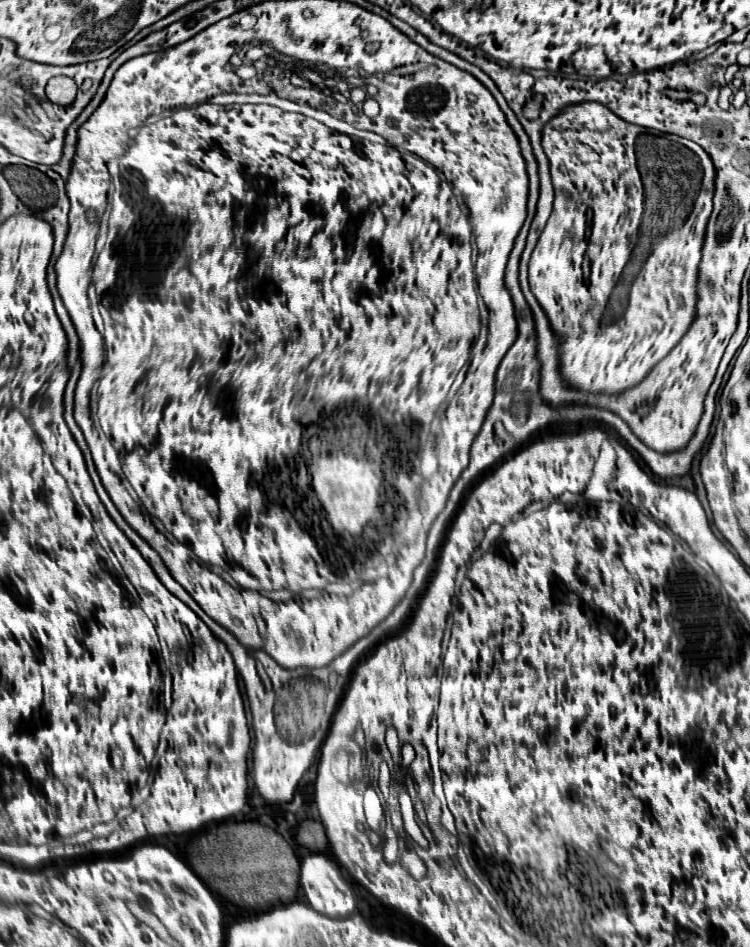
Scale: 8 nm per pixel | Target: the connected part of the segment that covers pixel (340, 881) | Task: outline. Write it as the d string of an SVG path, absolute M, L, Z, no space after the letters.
M309 854L301 860L301 888L309 900L309 904L329 918L347 918L355 912L357 902L351 886L345 882L345 878L339 872L339 866L335 860L323 856L323 854Z

